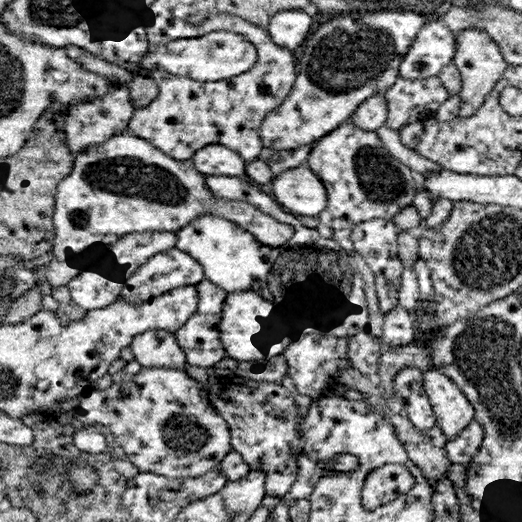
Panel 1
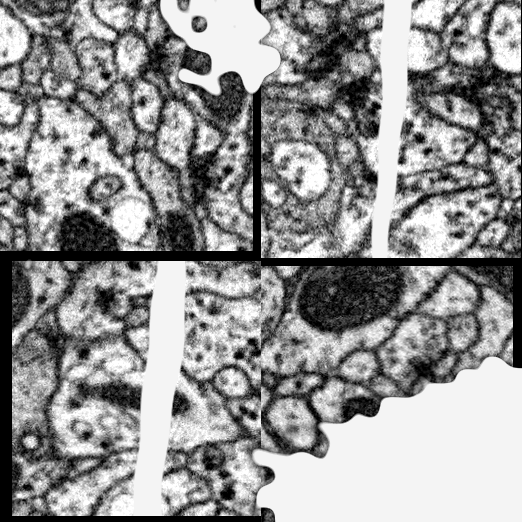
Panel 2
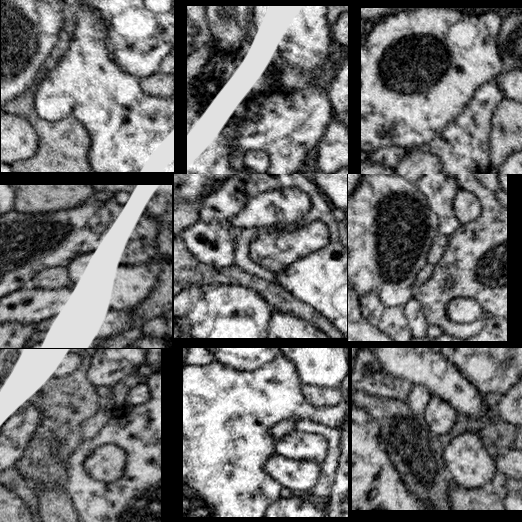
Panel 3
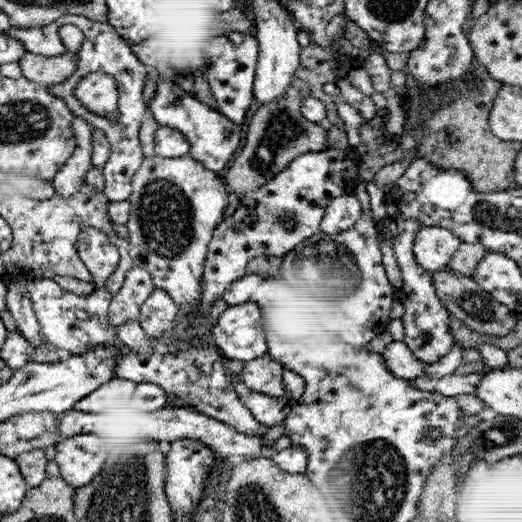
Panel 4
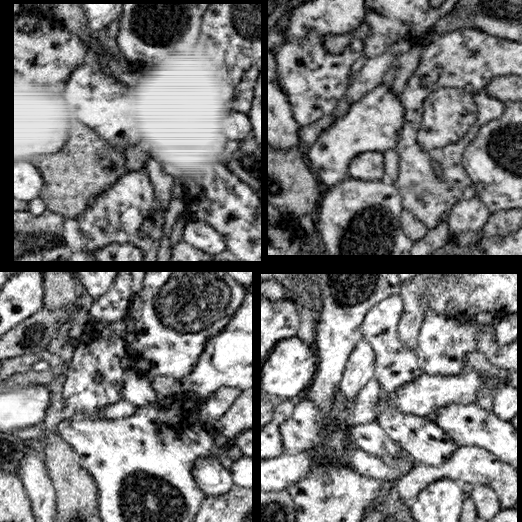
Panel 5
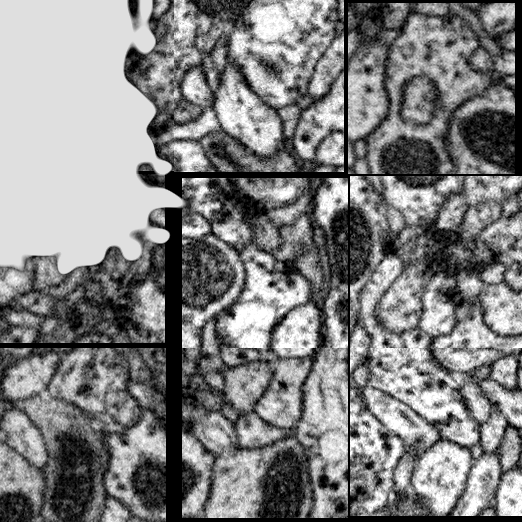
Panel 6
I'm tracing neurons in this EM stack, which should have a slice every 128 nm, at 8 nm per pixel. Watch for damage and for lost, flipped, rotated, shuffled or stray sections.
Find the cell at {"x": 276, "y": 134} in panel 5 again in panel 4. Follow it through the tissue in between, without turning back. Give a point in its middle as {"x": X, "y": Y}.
{"x": 278, "y": 54}

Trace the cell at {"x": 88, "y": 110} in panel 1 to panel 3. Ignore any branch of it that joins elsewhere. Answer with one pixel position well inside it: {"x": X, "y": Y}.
{"x": 139, "y": 37}

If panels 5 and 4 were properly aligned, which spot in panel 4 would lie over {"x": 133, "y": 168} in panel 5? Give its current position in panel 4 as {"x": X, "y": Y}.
{"x": 415, "y": 149}

